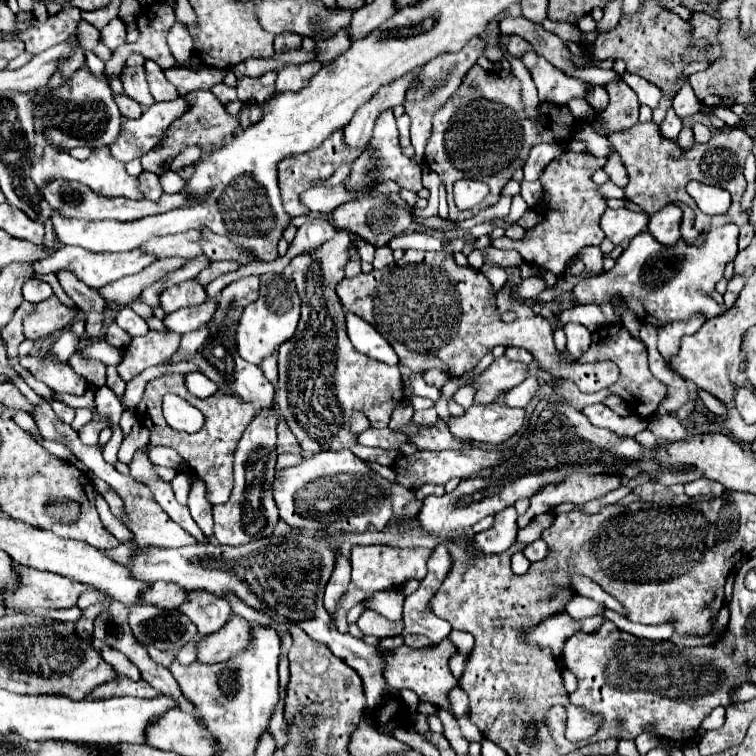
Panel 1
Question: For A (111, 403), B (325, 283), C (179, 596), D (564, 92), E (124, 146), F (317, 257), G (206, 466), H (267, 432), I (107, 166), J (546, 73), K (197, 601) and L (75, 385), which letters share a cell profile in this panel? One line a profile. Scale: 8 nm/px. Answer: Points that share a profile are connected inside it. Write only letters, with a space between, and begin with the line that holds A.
A
B F
C
D J
E
G
H
I
K
L

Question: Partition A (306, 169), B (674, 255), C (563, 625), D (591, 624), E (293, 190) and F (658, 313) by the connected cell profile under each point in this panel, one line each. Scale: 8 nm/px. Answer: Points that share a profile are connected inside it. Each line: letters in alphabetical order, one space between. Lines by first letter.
A E
B F
C
D

